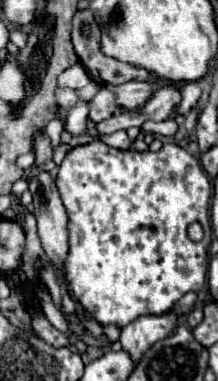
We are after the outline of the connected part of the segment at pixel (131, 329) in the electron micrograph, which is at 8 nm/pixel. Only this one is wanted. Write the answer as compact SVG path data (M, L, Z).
M167 312L163 316L139 316L121 330L119 342L123 346L123 352L127 352L137 364L141 356L151 348L151 344L167 338L173 332L175 324L177 316L173 312Z

